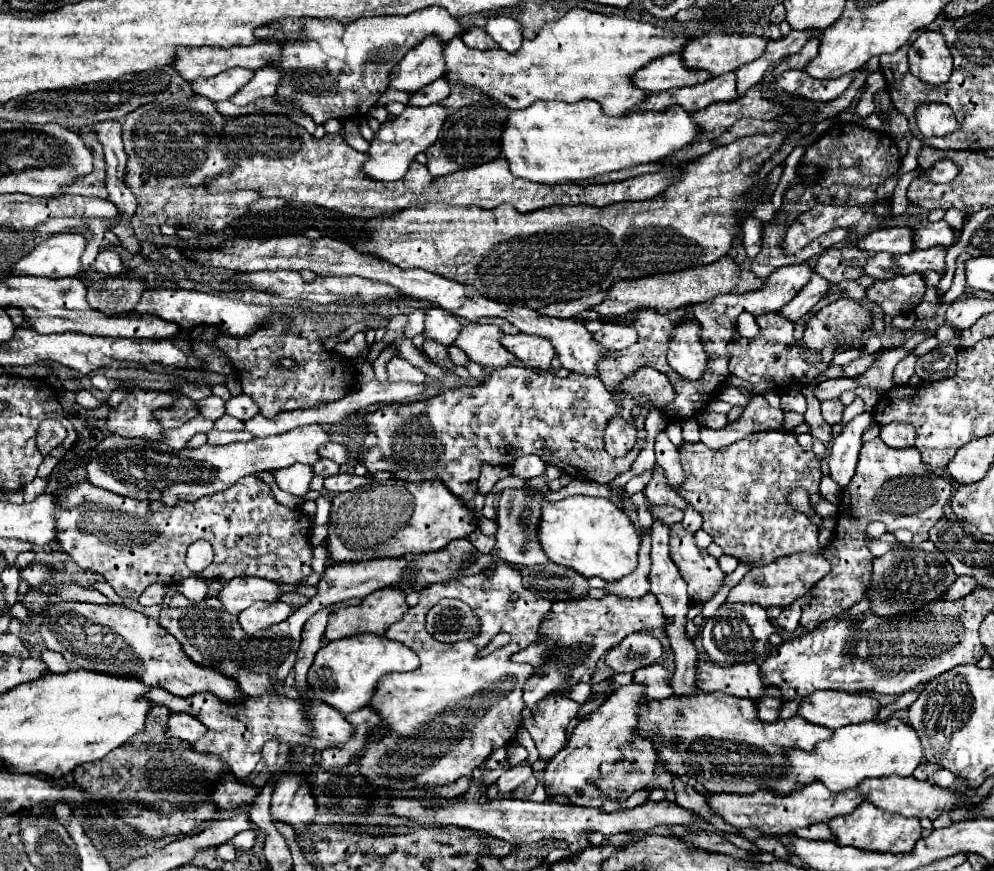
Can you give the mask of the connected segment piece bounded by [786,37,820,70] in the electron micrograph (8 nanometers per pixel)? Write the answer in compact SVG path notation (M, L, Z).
M812 37L798 53L787 57L786 61L790 69L804 70L809 62L818 55L818 45L820 45L820 39Z

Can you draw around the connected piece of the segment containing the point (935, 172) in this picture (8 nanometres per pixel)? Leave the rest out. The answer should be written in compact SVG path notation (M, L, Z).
M942 159L942 161L938 161L932 169L930 169L930 181L934 181L934 183L950 183L954 177L958 175L958 167L952 163L952 161L948 161L948 159Z

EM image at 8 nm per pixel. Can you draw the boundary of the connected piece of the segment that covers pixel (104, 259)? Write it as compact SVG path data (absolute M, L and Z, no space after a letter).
M102 251L98 257L96 257L96 271L108 275L108 277L116 277L116 275L122 275L126 273L126 265L124 261L120 259L118 253L114 251Z

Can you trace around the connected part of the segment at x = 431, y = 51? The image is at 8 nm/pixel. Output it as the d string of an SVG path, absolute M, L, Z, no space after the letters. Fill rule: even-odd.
M430 35L410 49L390 73L390 87L414 93L444 75L444 43Z

